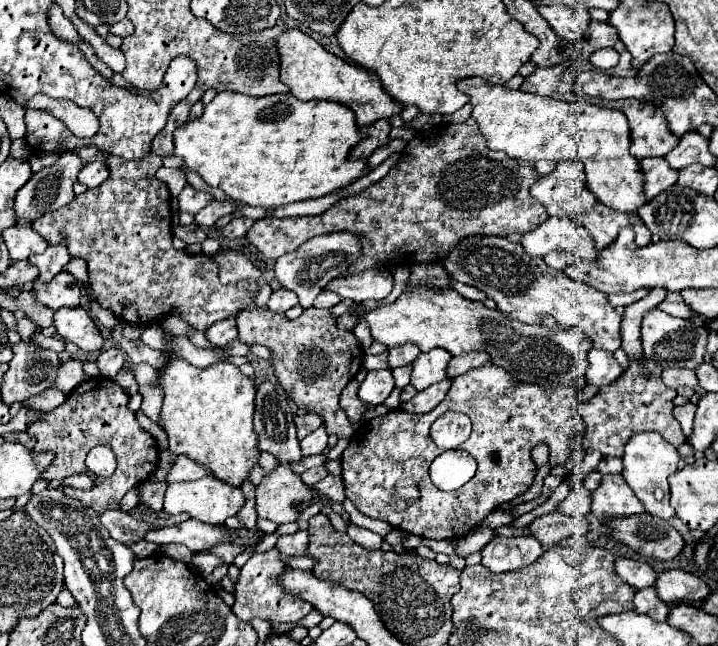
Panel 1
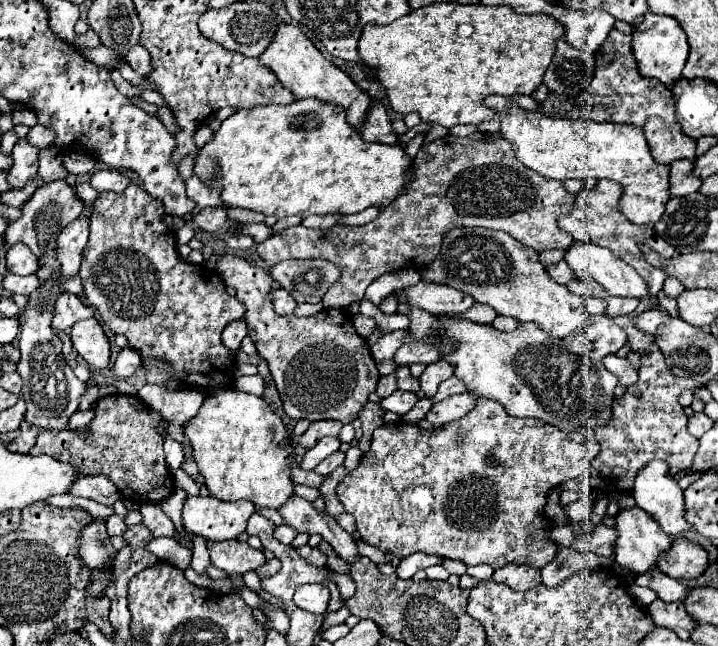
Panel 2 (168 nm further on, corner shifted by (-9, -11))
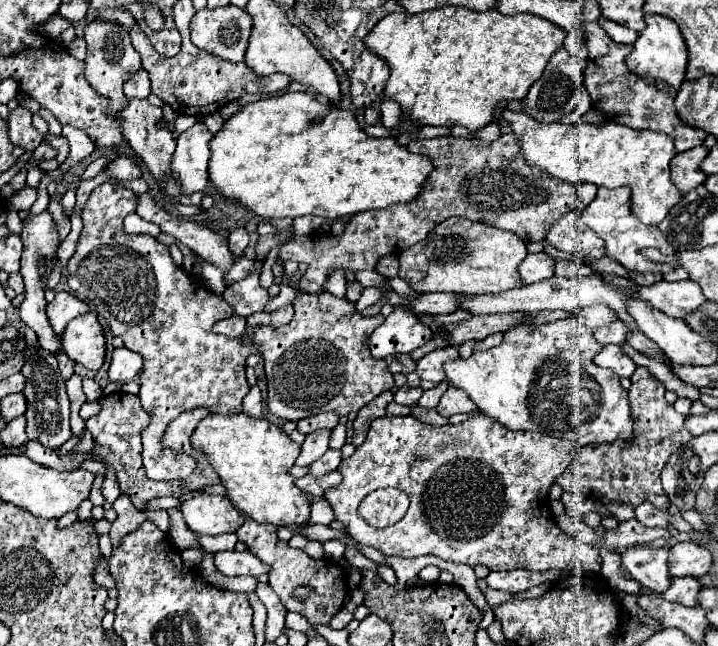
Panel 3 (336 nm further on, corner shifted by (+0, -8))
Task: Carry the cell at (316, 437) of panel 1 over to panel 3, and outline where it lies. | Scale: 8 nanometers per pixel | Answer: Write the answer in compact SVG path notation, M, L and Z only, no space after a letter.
M318 430L318 432L308 434L302 444L302 452L300 452L296 464L310 466L314 460L318 460L328 450L328 438L330 438L330 430Z

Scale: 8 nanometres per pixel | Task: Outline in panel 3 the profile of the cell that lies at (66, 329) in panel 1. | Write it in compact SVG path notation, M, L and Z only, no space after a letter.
M88 312L74 318L62 334L62 346L70 360L82 364L88 370L100 370L104 364L106 340L98 316Z

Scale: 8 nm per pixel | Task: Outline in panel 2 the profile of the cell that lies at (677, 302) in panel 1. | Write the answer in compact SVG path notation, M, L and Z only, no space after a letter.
M655 307L655 309L651 309L651 311L641 313L641 315L637 317L635 325L637 325L637 329L641 329L641 331L645 331L645 333L655 333L655 329L657 329L659 325L667 323L669 319L671 319L671 315L669 315L667 309Z

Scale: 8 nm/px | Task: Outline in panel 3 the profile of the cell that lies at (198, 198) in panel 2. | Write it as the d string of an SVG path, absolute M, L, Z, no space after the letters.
M204 122L194 124L180 134L174 152L174 174L182 184L184 194L204 190L208 184L208 160L210 160L210 140L212 132Z

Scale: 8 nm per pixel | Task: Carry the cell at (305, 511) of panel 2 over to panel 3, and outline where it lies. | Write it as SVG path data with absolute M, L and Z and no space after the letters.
M346 546L346 554L344 554L344 558L354 566L354 568L360 568L360 570L378 570L378 564L376 562L372 562L372 560L368 560L362 552L358 552L358 550L354 550L354 548L350 548L350 546Z

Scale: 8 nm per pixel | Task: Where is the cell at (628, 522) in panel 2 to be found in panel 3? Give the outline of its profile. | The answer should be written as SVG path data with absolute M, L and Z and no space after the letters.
M630 548L622 554L622 564L642 588L654 594L662 594L670 588L672 576L668 572L668 552L664 548Z

